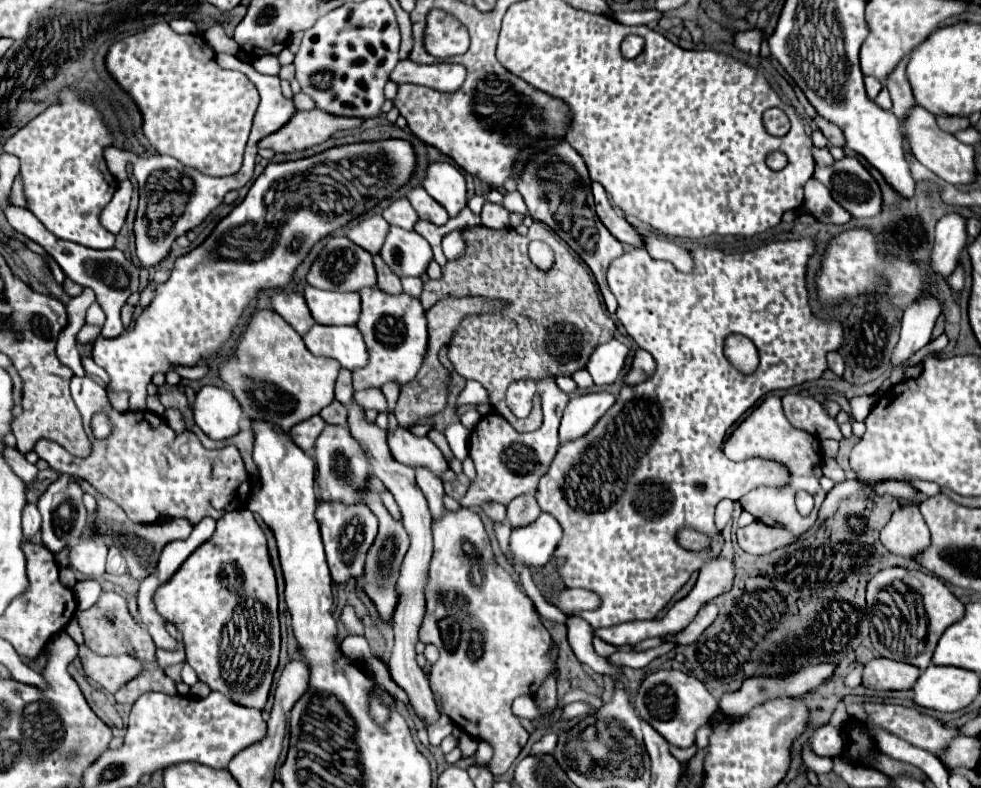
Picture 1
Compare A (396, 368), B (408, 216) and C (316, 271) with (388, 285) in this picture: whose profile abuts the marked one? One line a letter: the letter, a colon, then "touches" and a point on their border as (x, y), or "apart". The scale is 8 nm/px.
A: touches (388, 293)
B: apart
C: touches (376, 271)

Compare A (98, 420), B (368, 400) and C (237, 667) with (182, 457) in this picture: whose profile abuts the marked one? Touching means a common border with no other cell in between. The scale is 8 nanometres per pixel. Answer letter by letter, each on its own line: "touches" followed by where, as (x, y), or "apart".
A: touches (92, 428)
B: apart
C: touches (225, 513)

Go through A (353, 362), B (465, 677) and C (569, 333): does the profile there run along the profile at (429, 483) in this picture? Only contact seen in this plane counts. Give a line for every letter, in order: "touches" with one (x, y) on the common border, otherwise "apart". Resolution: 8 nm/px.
A: apart
B: touches (439, 518)
C: apart

